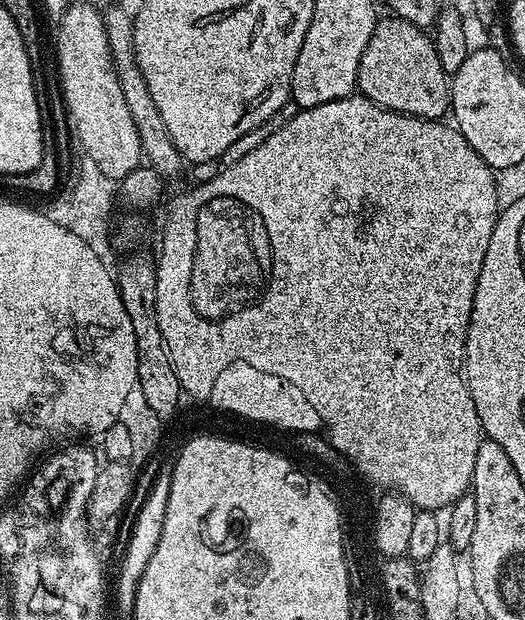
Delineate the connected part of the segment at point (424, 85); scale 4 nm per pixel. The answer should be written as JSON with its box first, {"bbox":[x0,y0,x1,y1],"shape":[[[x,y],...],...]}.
{"bbox":[356,16,450,120],"shape":[[[385,16],[385,20],[377,19],[374,34],[362,50],[356,79],[359,91],[367,100],[392,112],[417,116],[419,120],[440,120],[450,108],[450,76],[438,62],[433,37],[401,16]]]}

